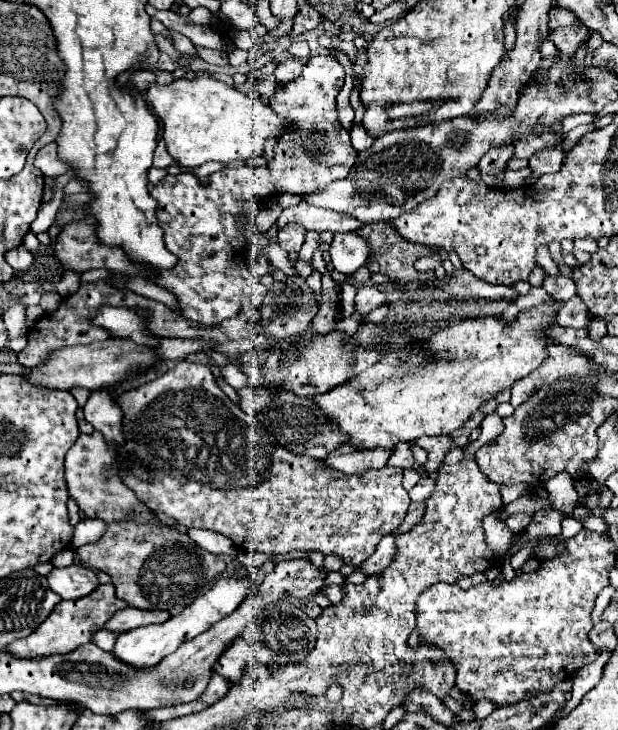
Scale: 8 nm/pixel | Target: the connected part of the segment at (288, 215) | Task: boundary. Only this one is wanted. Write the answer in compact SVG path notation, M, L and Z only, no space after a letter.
M298 203L294 207L288 207L282 211L282 215L278 217L276 225L278 229L284 227L286 223L296 223L296 225L304 225L306 229L312 231L356 231L362 227L362 223L350 215L342 215L342 213L334 213L330 209L320 209L308 203Z

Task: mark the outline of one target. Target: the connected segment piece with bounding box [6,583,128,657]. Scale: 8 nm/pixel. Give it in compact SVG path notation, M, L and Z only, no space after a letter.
M106 583L106 585L98 585L98 589L94 589L94 593L90 593L90 597L82 597L78 601L60 601L54 607L54 613L50 613L50 617L30 635L24 637L22 641L14 641L10 647L6 647L6 651L16 653L16 657L42 657L42 655L54 655L54 653L70 653L76 647L92 641L92 635L96 631L102 629L102 625L120 609L128 607L126 601L118 599L114 593L114 585Z

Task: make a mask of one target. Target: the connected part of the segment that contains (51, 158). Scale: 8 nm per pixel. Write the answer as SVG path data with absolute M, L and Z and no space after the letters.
M52 141L46 147L42 147L34 159L34 165L44 173L44 175L52 175L58 177L62 173L68 171L66 161L58 161L58 145Z

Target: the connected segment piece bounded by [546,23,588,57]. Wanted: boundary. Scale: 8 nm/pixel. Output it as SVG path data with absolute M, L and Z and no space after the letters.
M574 23L574 25L570 25L570 27L552 29L546 39L550 39L550 41L562 51L562 55L572 57L574 51L578 49L578 45L588 39L588 29L582 27L580 23Z

